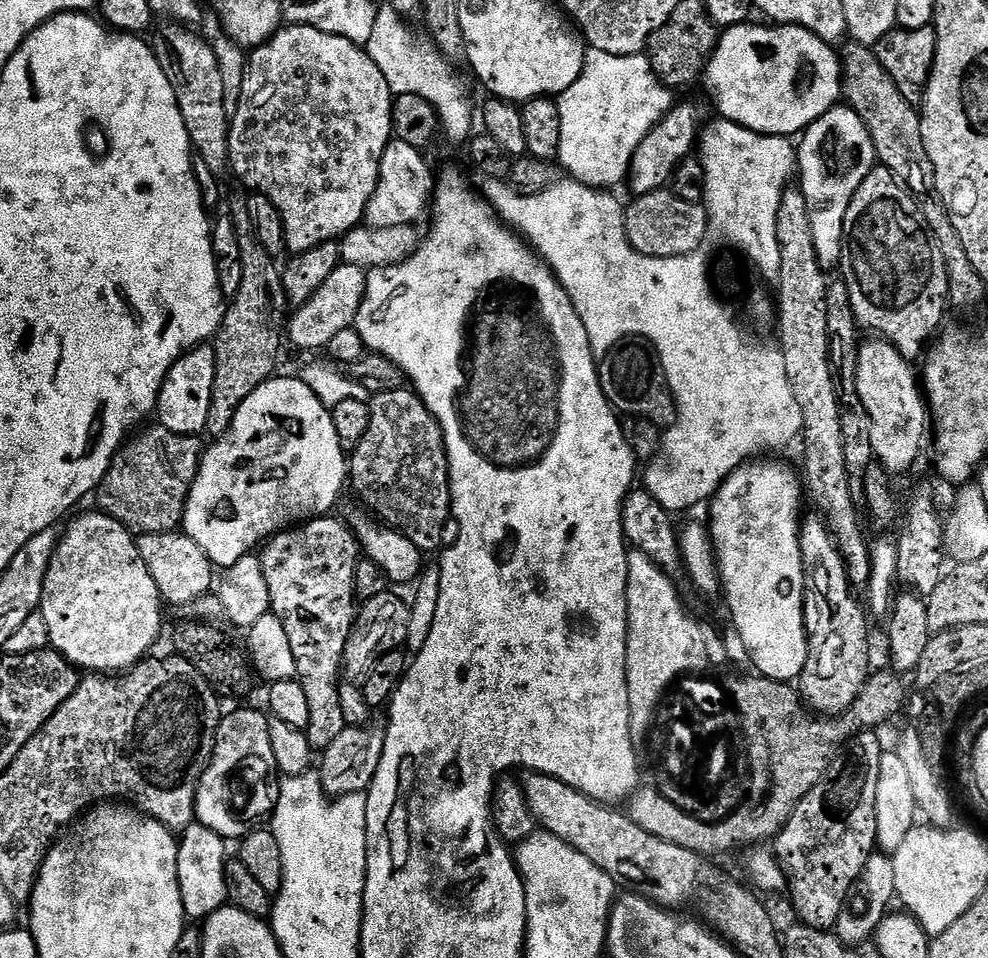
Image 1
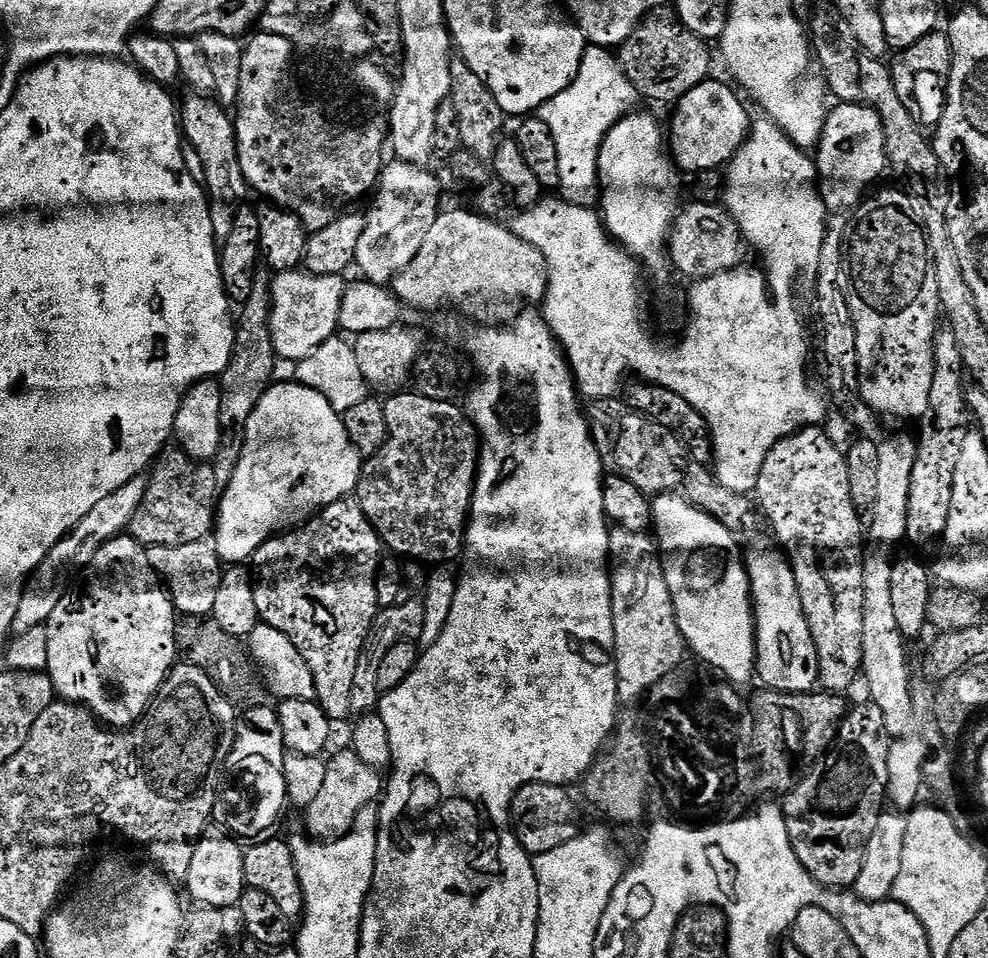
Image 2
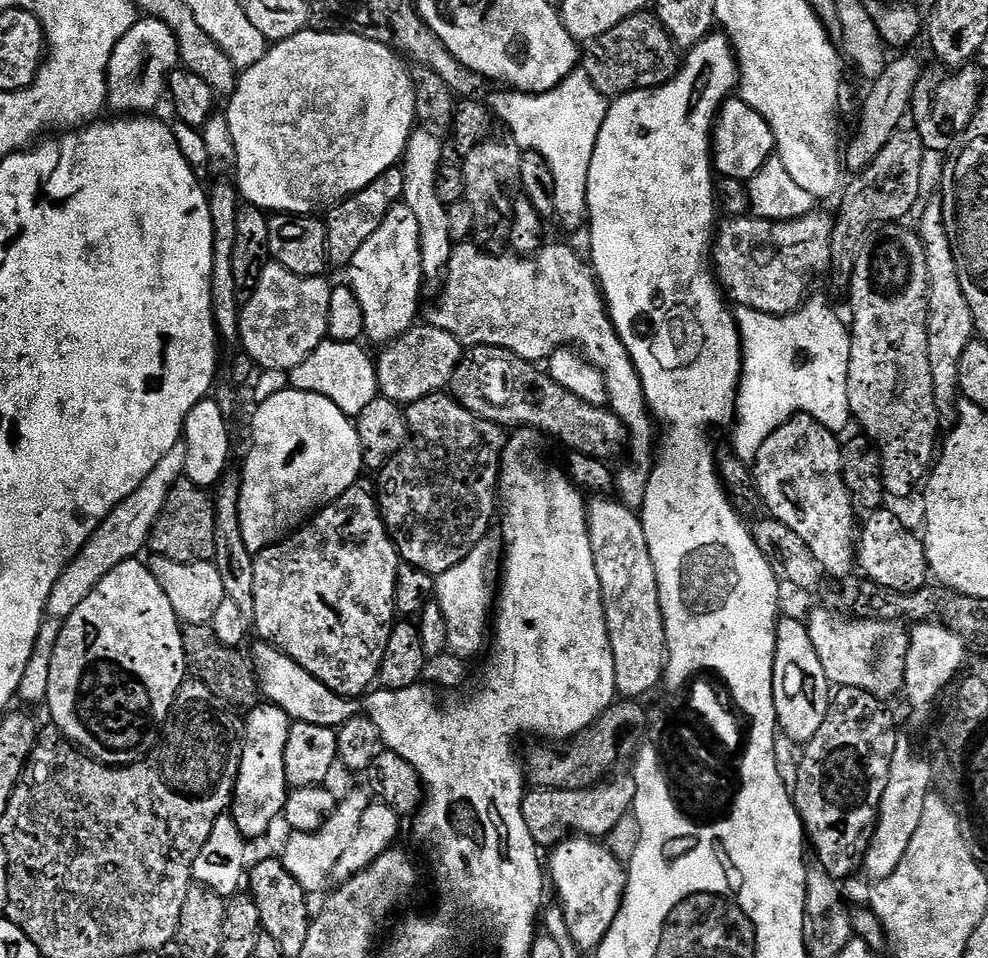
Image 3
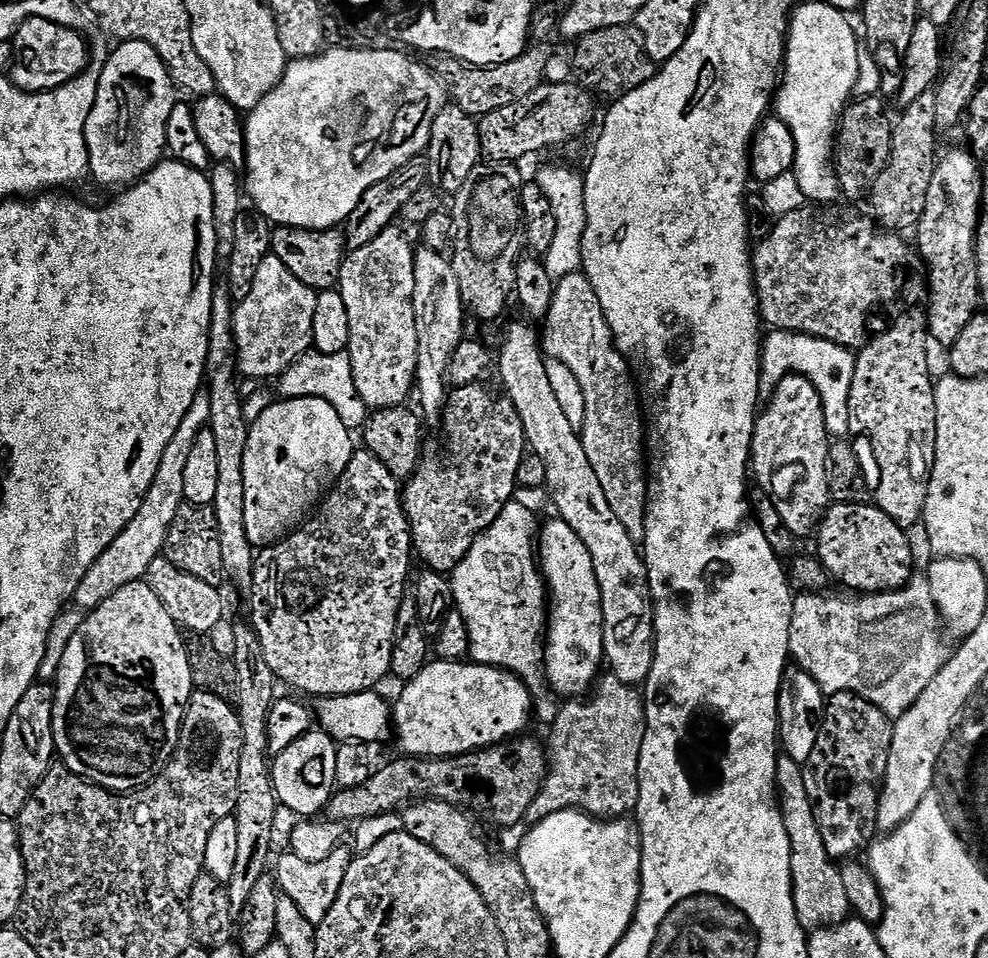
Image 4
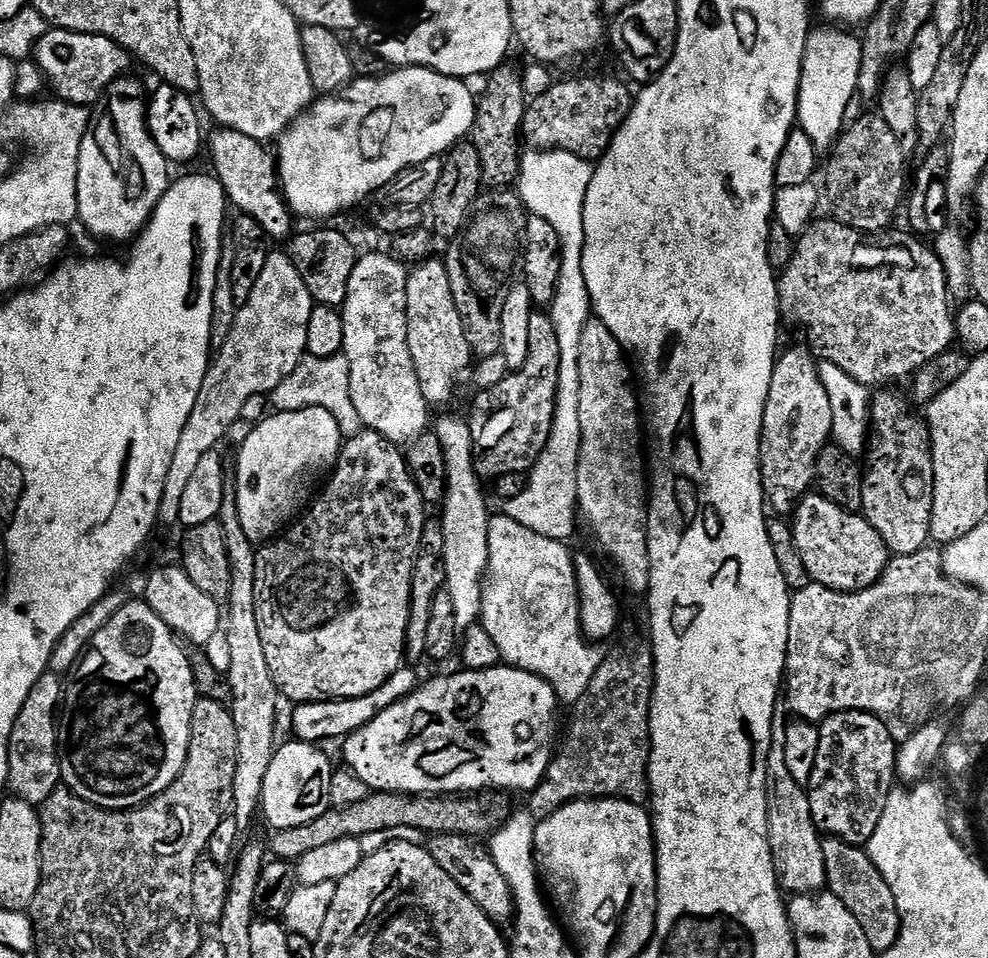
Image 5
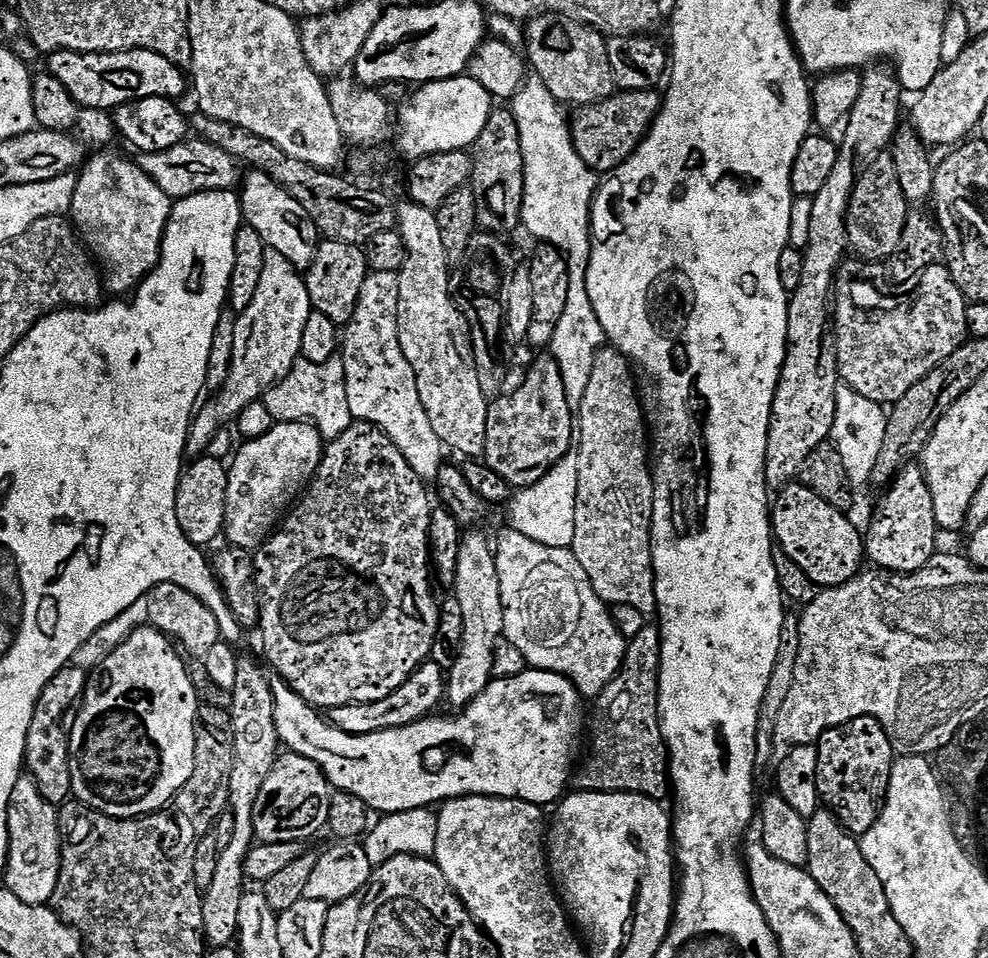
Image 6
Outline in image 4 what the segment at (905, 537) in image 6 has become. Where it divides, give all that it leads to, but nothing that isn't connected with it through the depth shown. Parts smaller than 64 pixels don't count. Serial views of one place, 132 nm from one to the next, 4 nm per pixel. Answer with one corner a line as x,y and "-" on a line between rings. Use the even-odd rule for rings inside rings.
923,315
920,316
900,316
896,321
892,324
892,329
889,330
885,336
880,336
877,340
869,339
867,343
865,343
864,347
859,349
858,355
856,356
856,365
854,366
854,382
850,386
850,433
858,434
861,432
862,435
868,436
868,440
872,443
872,452
876,455
876,464
880,467
880,485
875,485
874,488
874,503
877,508
881,508
887,516
898,525
899,528
905,530
912,530
912,527
919,525
921,523
922,517
924,515
924,503
926,502
926,498
928,497
928,483
930,482
930,478
932,477
932,467
934,466
934,458
938,455
938,437
936,434
936,386
934,383
934,376
931,376
928,373
928,344
930,345
930,337
928,334
928,325
926,323
925,317

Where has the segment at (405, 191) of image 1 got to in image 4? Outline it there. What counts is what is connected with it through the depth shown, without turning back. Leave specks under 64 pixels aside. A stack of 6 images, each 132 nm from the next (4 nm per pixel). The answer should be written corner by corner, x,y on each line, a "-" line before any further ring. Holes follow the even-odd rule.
393,226
382,230
370,246
351,249
345,255
338,291
346,302
346,315
350,317
348,357
354,374
354,386
369,409
399,408
408,395
413,395
418,362
418,329
414,326
414,244

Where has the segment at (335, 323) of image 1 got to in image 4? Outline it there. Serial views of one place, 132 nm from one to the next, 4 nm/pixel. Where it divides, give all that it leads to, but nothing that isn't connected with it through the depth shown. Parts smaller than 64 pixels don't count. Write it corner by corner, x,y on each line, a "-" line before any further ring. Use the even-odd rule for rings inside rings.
274,255
262,262
254,278
254,290
234,308
232,333
236,339
236,355
253,368
261,377
279,377
295,360
299,360
312,348
314,330
314,306
317,293
313,292

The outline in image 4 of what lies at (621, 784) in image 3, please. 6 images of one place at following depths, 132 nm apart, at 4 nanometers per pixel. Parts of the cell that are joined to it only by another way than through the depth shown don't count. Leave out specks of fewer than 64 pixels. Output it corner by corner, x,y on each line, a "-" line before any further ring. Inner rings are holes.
604,674
597,679
594,687
583,698
572,698
568,704
559,709
556,713
556,720
550,725
552,732
552,748
550,744
550,763
548,766
548,777
544,780
544,785
539,794
530,802
526,820
529,825
542,822
542,818
550,818
550,814
559,812
587,812
589,816
597,818
628,818
633,815
640,801
640,755
642,754
642,738
646,738
646,710
644,709
644,697
639,687
620,682
618,678
611,674

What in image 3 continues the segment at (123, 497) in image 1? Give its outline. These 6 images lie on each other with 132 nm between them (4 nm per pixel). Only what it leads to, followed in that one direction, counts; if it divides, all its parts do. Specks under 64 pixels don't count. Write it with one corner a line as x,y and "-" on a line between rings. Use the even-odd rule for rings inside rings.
181,478
170,490
170,498
166,498
166,506
162,506
162,514
154,522
152,533
148,536
147,547
162,558
170,558
174,562
206,562
214,558
214,518
216,517
216,501
211,491
191,484
187,478

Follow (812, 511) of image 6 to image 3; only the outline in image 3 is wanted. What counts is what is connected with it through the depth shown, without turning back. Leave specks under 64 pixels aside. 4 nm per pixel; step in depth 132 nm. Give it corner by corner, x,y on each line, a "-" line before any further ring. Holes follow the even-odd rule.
881,510
873,512
867,517
868,520
863,521
862,527
858,532
856,542
856,562
862,569
863,575
869,580
873,580
878,586
882,586
886,590
894,590
895,592
916,592
919,588
925,587
929,583
930,573
928,570
928,559
926,558
926,550
924,549
923,539
919,535
916,536
889,510

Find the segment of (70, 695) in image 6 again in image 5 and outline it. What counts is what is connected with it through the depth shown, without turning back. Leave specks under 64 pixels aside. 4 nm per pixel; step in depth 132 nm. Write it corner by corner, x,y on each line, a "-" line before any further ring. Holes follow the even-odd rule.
49,670
44,673
34,690
30,690
30,698
22,706
22,710
16,719
16,725
12,731
12,739
8,748
8,788
11,795
18,800
25,800
31,804
42,806
61,787
62,777
60,774
61,741
58,739
58,724
56,728
56,707
61,707
66,696
66,684
63,684
57,673

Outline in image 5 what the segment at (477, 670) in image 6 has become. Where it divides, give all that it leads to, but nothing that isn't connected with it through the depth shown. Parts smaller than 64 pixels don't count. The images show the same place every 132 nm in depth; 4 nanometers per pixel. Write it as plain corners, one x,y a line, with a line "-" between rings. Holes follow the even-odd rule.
464,420
435,421
434,434
444,451
448,495
442,505
442,523
446,534
446,590
454,598
454,614
461,630
467,630
481,619
484,582
488,574
490,542
488,541
488,500
484,497
482,477
476,471
476,445
472,443
472,425

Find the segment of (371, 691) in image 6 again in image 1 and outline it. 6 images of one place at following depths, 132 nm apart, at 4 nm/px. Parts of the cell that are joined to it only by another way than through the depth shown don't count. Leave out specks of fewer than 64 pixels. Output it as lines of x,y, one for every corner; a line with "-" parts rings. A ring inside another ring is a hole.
317,518
299,526
293,526
269,539
259,553
262,570
265,572
266,586
269,588
271,611
286,629
290,638
290,650
294,650
296,679
310,706
310,722
306,729
308,741
313,750
323,750
335,742
338,734
346,727
342,718
342,698
340,685
344,667
344,651
348,634
356,620
358,601
354,590
356,563
362,559
356,533
347,523
333,518

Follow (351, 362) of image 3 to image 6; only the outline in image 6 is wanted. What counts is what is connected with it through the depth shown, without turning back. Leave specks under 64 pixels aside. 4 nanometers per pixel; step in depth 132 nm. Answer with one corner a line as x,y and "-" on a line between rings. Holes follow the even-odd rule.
339,355
321,364
303,358
297,360
290,374
264,393
262,401
276,422
310,423
318,429
325,441
337,440
354,423
350,414
350,398
346,398
346,370

